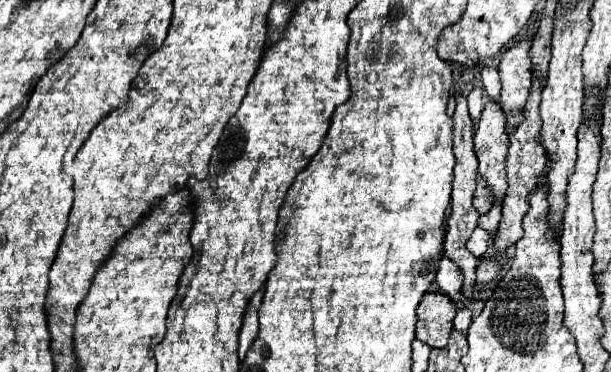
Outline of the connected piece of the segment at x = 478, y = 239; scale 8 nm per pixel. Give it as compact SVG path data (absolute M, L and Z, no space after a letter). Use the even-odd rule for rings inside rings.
M481 227L475 229L475 233L471 235L471 239L469 239L469 243L467 243L467 245L473 245L473 247L469 247L469 249L475 253L475 257L483 257L483 255L485 255L489 237L491 237L491 235L489 235L485 229L481 229Z

